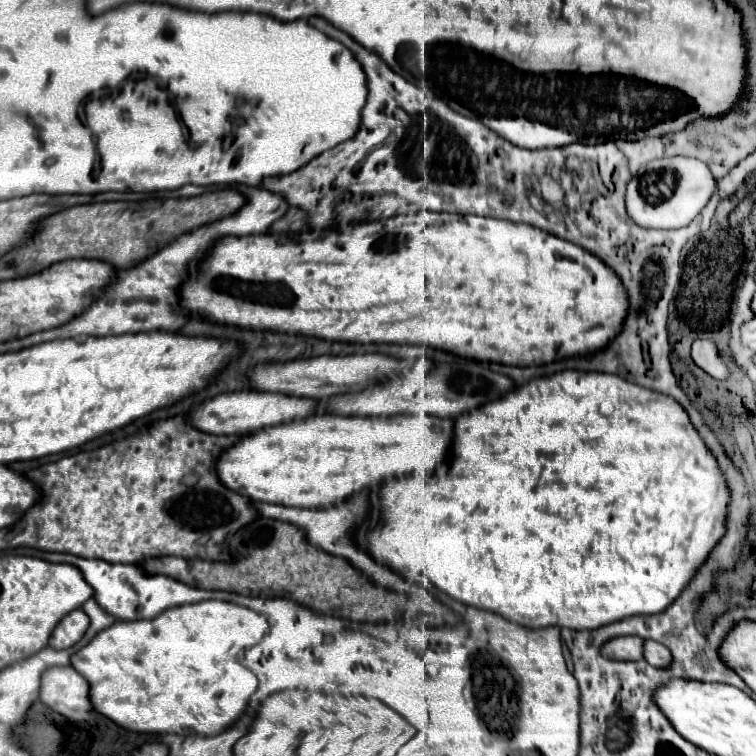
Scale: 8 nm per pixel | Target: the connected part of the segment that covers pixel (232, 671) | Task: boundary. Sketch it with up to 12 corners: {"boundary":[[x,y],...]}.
{"boundary":[[228,601],[116,621],[72,655],[96,713],[218,735],[258,677]]}

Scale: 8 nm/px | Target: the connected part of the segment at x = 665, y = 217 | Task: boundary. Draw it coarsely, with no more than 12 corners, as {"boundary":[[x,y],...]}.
{"boundary":[[698,159],[640,167],[626,187],[644,229],[688,225],[714,177]]}

